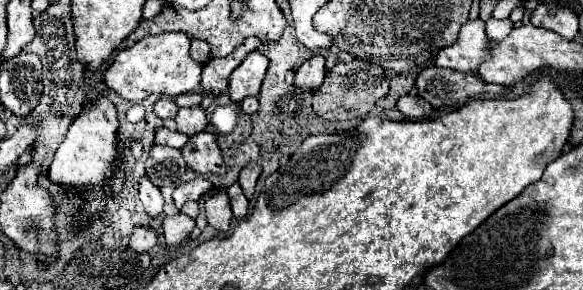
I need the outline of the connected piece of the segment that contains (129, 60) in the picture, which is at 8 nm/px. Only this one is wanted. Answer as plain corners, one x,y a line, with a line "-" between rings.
179,31
143,37
133,47
117,53
113,65
105,71
103,83
115,89
127,101
141,101
151,93
163,93
175,97
179,93
197,91
201,83
203,65
191,59
189,47
191,47
191,37

